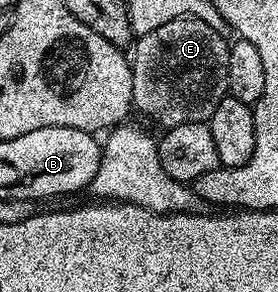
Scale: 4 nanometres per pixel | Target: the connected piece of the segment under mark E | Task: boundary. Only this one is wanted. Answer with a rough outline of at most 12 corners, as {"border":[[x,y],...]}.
{"border":[[193,16],[136,37],[133,108],[162,129],[229,95],[230,41]]}

